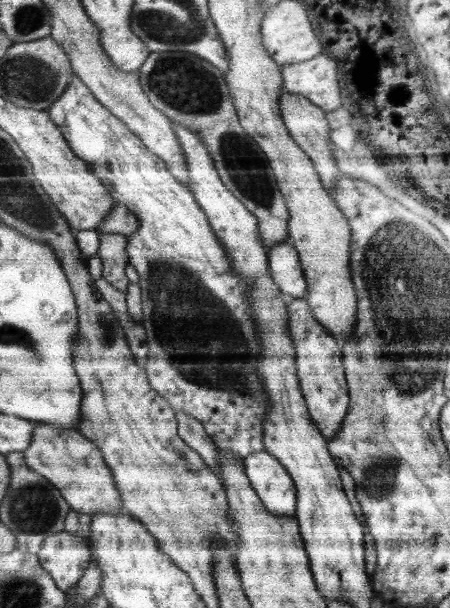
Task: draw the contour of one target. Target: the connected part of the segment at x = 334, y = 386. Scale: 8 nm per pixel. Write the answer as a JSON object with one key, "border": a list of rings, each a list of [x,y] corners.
{"border":[[[294,298],[287,308],[289,334],[296,350],[296,373],[299,377],[300,390],[302,390],[315,426],[327,442],[332,441],[348,413],[348,407],[350,407],[341,345],[329,331],[320,325],[310,311],[305,298]]]}

